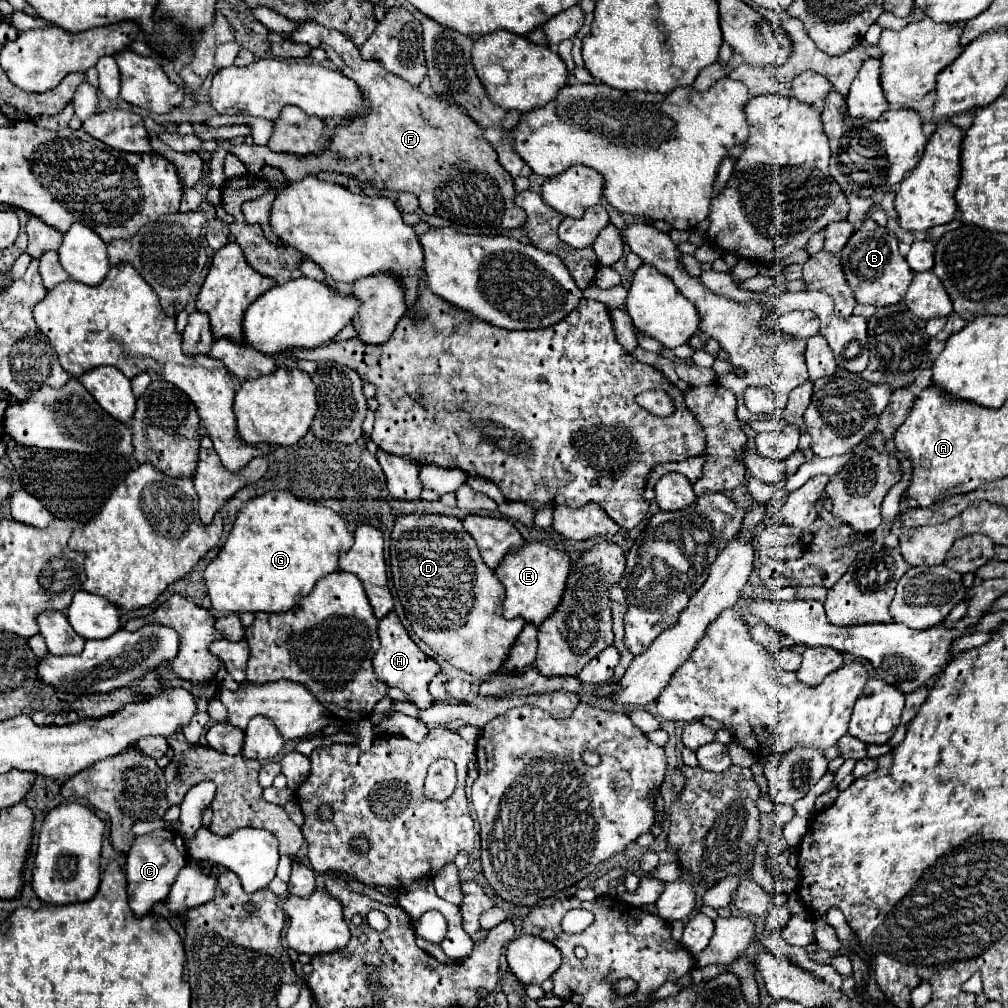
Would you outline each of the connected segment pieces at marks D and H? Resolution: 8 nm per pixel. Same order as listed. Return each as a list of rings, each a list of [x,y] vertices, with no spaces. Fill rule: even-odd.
[[[424,513],[402,515],[392,529],[390,569],[396,595],[406,611],[412,631],[432,651],[444,657],[450,665],[464,669],[480,679],[486,679],[490,673],[498,671],[504,665],[526,621],[504,619],[502,615],[504,585],[496,579],[494,571],[488,569],[488,565],[484,565],[476,541],[464,531],[460,519],[452,515],[424,515]]]
[[[388,613],[388,617],[380,619],[378,635],[380,635],[380,649],[376,651],[376,655],[372,659],[374,671],[376,671],[378,679],[384,681],[388,687],[404,689],[410,695],[410,701],[416,703],[422,709],[428,707],[428,705],[432,705],[434,699],[428,693],[428,683],[438,675],[440,665],[432,657],[428,657],[426,653],[420,651],[420,647],[410,639],[410,635],[406,633],[406,629],[398,621],[396,613]]]

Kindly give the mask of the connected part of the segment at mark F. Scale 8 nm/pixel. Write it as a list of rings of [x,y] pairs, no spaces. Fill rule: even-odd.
[[[304,21],[298,23],[290,39],[310,47],[324,47],[334,65],[346,65],[350,71],[342,73],[354,79],[364,99],[368,99],[370,113],[342,119],[332,129],[328,151],[322,157],[304,157],[304,161],[298,155],[274,153],[268,147],[216,141],[218,147],[240,157],[250,173],[256,175],[262,165],[272,165],[282,169],[288,181],[298,181],[308,173],[344,171],[360,181],[370,179],[378,189],[408,191],[418,197],[420,209],[426,215],[438,215],[458,225],[472,229],[524,225],[526,213],[514,205],[514,181],[498,163],[496,151],[482,137],[482,129],[468,117],[468,111],[448,101],[448,97],[426,97],[420,87],[408,85],[402,77],[388,73],[376,59],[362,59],[354,41],[336,29]]]

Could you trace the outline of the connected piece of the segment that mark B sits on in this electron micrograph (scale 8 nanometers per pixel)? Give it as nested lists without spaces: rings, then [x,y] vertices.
[[[866,219],[852,233],[848,245],[844,245],[838,257],[846,281],[854,291],[856,303],[882,307],[882,305],[894,305],[904,299],[904,293],[912,281],[912,269],[908,267],[906,259],[898,253],[898,241],[886,227],[880,227],[872,219]]]

